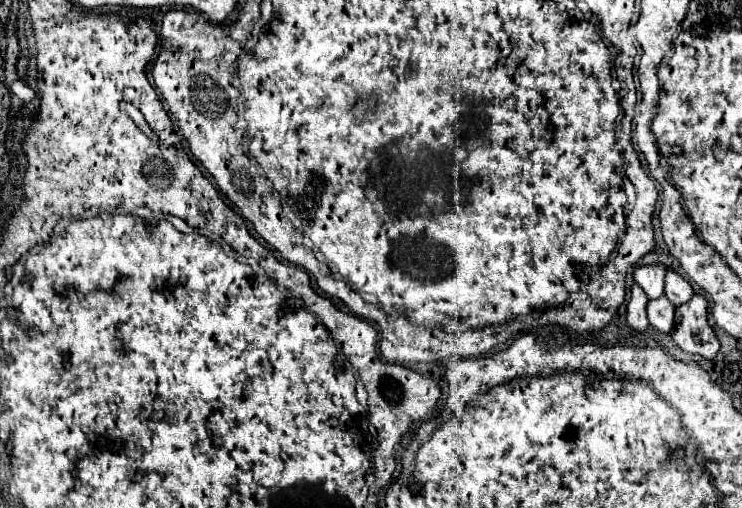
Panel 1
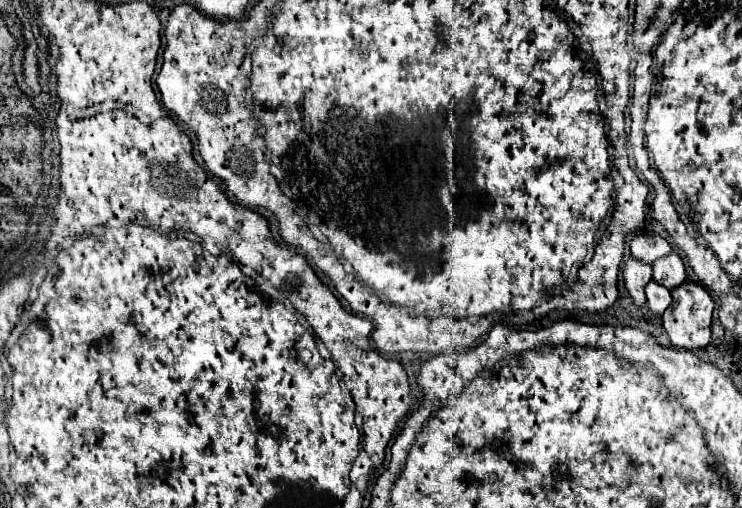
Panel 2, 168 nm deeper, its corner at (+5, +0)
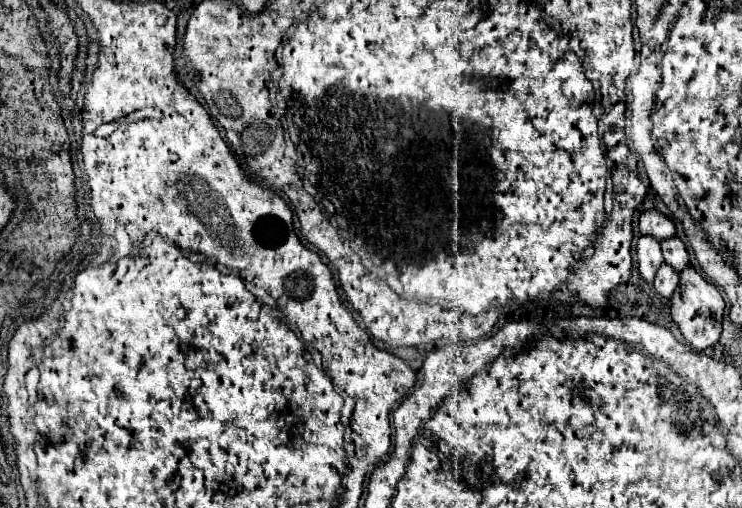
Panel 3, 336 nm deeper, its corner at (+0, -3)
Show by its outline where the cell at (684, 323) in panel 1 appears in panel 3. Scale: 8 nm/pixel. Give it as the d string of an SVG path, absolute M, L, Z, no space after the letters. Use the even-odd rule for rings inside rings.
M686 268L680 272L680 282L676 292L670 300L670 314L676 326L680 328L684 340L698 352L704 352L706 348L714 346L718 342L718 336L722 332L722 314L724 314L724 300L716 286L706 282L694 268Z

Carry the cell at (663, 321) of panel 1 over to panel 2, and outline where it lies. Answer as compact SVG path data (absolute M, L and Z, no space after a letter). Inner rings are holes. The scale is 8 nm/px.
M655 279L649 281L647 285L647 305L653 313L661 315L671 303L671 291L667 287L663 287L661 283L657 283Z

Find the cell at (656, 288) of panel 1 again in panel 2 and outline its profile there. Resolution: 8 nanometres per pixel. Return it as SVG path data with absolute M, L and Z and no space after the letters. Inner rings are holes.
M639 231L631 239L633 257L639 257L647 263L651 263L653 259L659 259L667 251L671 251L671 245L667 243L667 239L663 239L661 235L653 235L649 231Z

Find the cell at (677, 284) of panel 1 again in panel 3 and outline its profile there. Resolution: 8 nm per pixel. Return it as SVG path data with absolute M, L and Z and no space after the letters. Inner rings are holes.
M672 238L672 240L666 240L666 242L660 242L662 246L662 254L664 254L664 262L668 266L674 268L674 272L682 272L688 268L688 252L684 248L684 244L678 240L678 238Z

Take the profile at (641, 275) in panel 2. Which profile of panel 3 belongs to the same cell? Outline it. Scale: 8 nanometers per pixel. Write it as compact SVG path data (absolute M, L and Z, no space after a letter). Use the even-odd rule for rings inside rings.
M640 236L638 246L636 246L636 254L638 254L638 272L640 272L640 276L648 284L652 284L654 276L656 276L656 270L664 262L660 244L650 236Z

